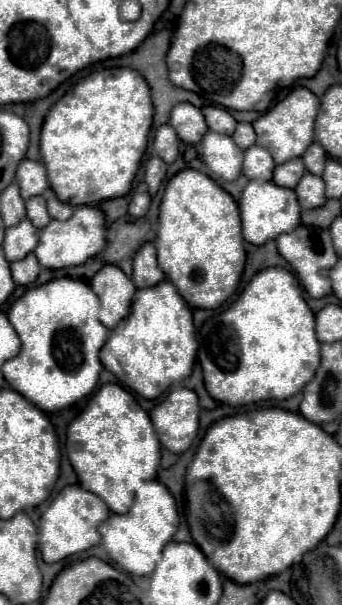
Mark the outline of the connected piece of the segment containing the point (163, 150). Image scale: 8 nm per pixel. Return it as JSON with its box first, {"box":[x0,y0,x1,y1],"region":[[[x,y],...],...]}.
{"box":[154,123,178,163],"region":[[[168,123],[160,125],[156,129],[154,149],[156,149],[158,157],[166,163],[172,163],[176,159],[176,155],[178,155],[178,137],[176,137],[176,131]]]}

